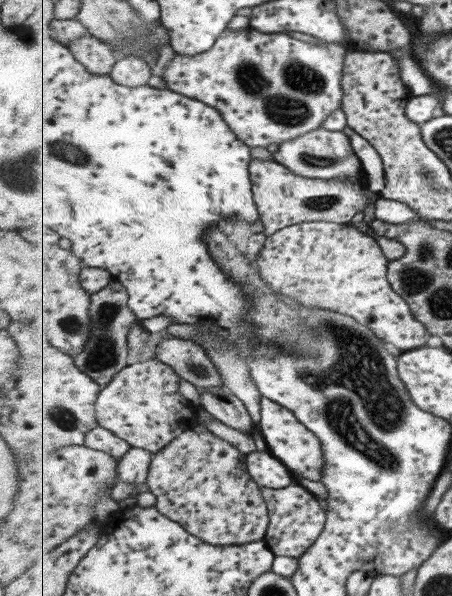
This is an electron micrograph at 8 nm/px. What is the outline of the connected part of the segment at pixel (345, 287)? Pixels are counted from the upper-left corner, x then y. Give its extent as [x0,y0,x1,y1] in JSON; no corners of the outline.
[256,221,435,352]

